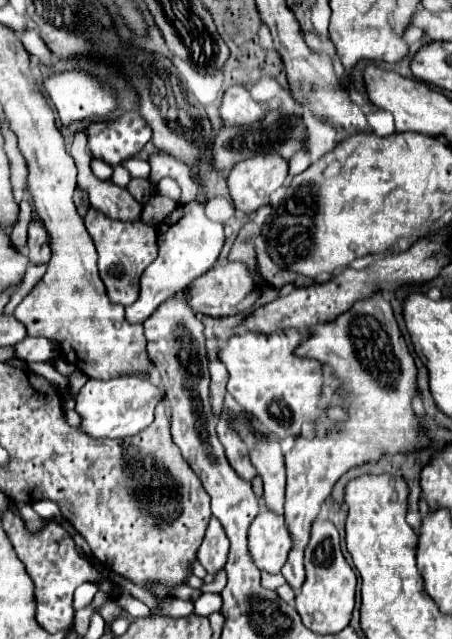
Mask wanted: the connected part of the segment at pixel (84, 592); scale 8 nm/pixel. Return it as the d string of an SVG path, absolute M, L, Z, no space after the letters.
M86 582L80 585L74 592L73 607L75 611L78 611L88 606L99 591L99 587L95 583Z

